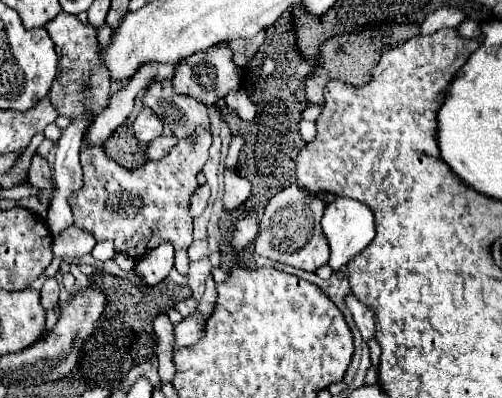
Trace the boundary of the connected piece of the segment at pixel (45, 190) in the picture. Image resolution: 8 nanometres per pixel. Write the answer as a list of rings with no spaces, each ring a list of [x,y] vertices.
[[[38,153],[32,155],[30,169],[28,169],[28,181],[30,181],[30,185],[40,189],[40,201],[48,203],[52,197],[52,189],[54,189],[52,169],[50,169],[48,161],[44,157],[40,157]]]

